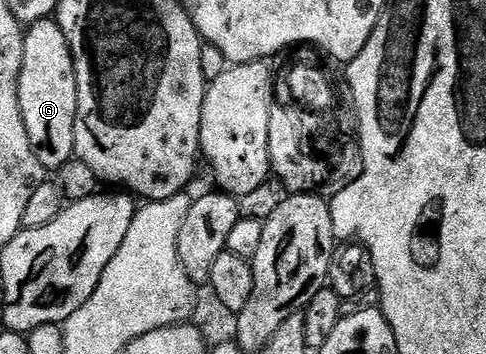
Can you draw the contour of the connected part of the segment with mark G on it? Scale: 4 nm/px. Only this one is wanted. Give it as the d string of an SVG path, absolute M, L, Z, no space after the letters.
M53 18L41 19L39 23L29 24L25 28L24 61L18 78L18 100L20 101L20 113L24 117L24 129L28 129L28 141L32 145L32 153L36 153L36 161L40 161L40 165L47 172L57 172L58 168L75 158L74 126L78 108L78 90L70 46L60 25Z

